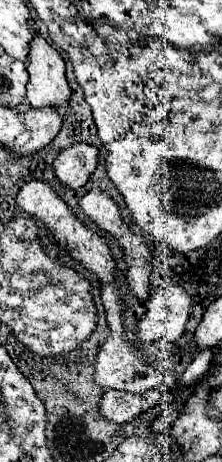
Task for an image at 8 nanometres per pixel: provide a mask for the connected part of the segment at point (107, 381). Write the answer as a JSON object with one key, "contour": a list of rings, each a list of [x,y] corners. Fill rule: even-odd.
{"contour":[[[101,282],[101,302],[103,302],[105,316],[107,316],[107,326],[109,326],[111,332],[105,338],[103,346],[99,348],[99,352],[93,360],[93,380],[95,380],[95,384],[101,386],[103,390],[125,390],[125,392],[131,392],[131,394],[147,392],[147,390],[157,388],[157,386],[173,386],[171,376],[163,376],[159,370],[149,366],[145,356],[141,356],[139,350],[133,348],[125,340],[125,328],[123,328],[123,320],[121,320],[121,304],[117,304],[119,296],[117,296],[115,284],[103,284]]]}

